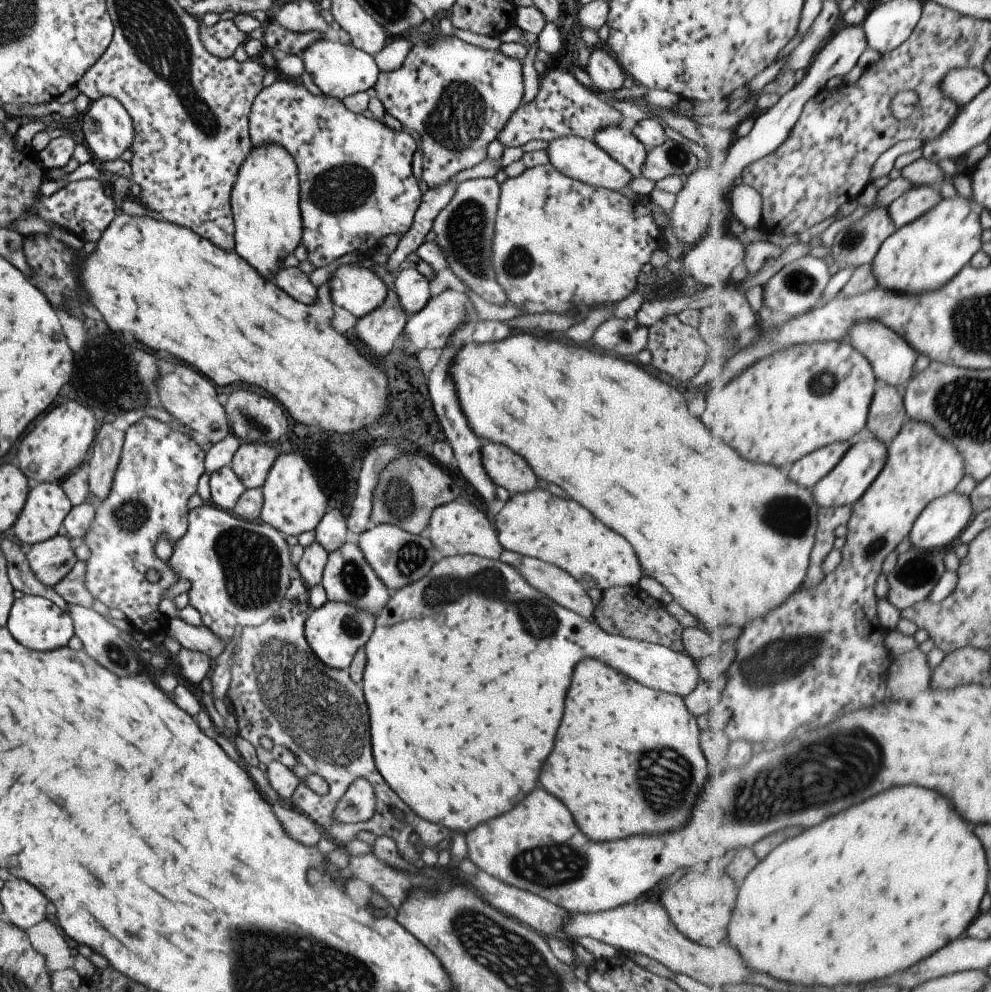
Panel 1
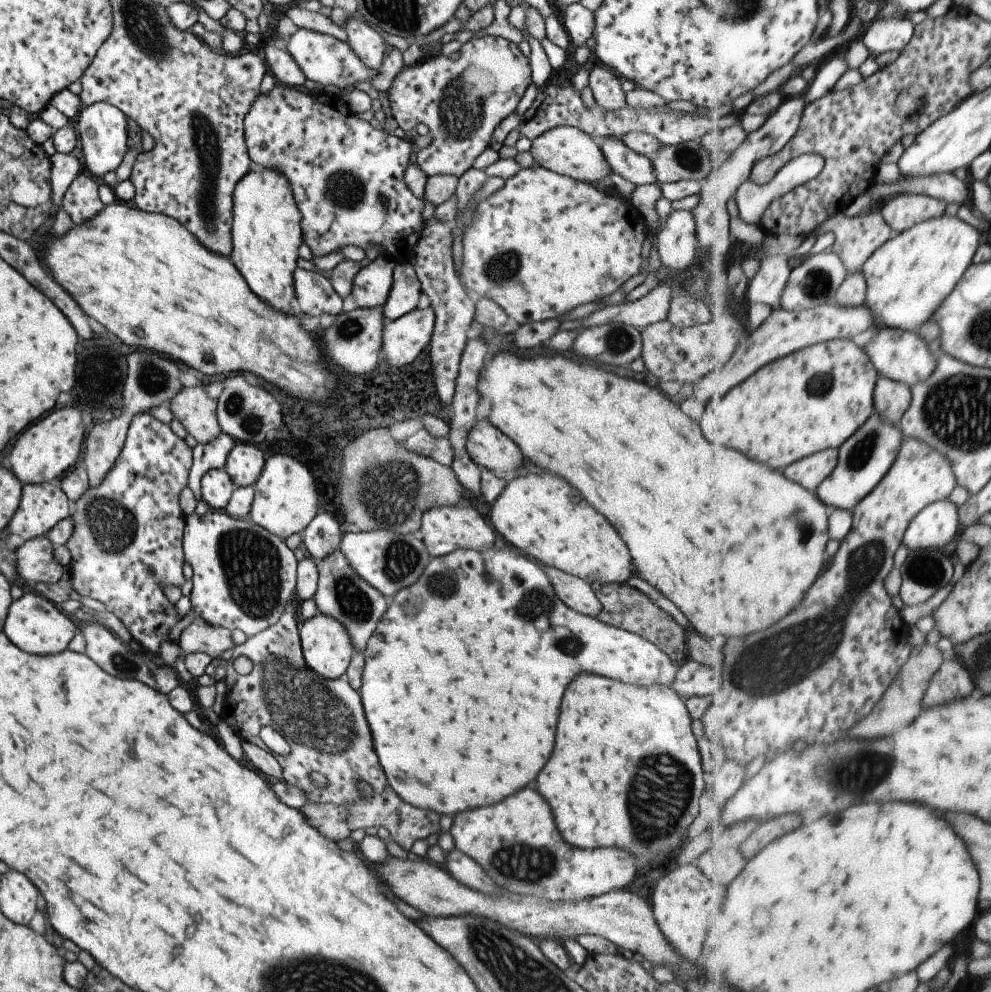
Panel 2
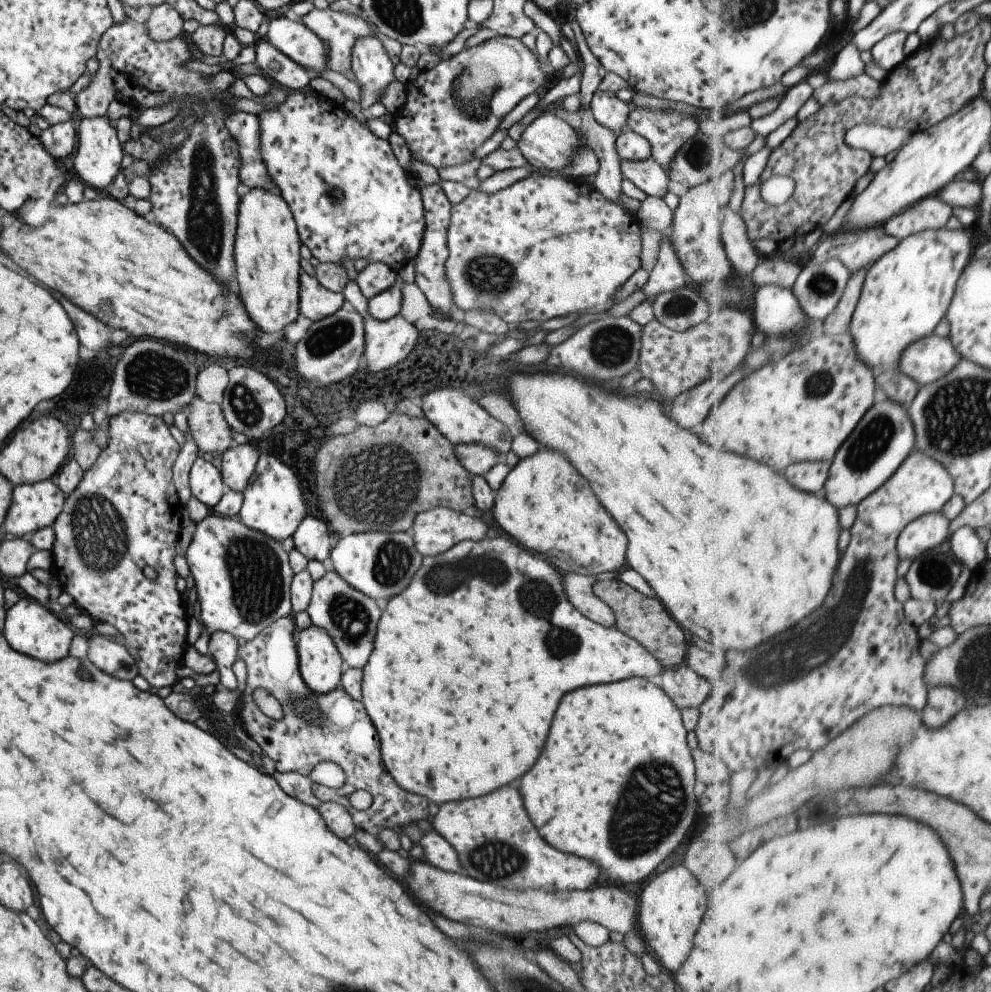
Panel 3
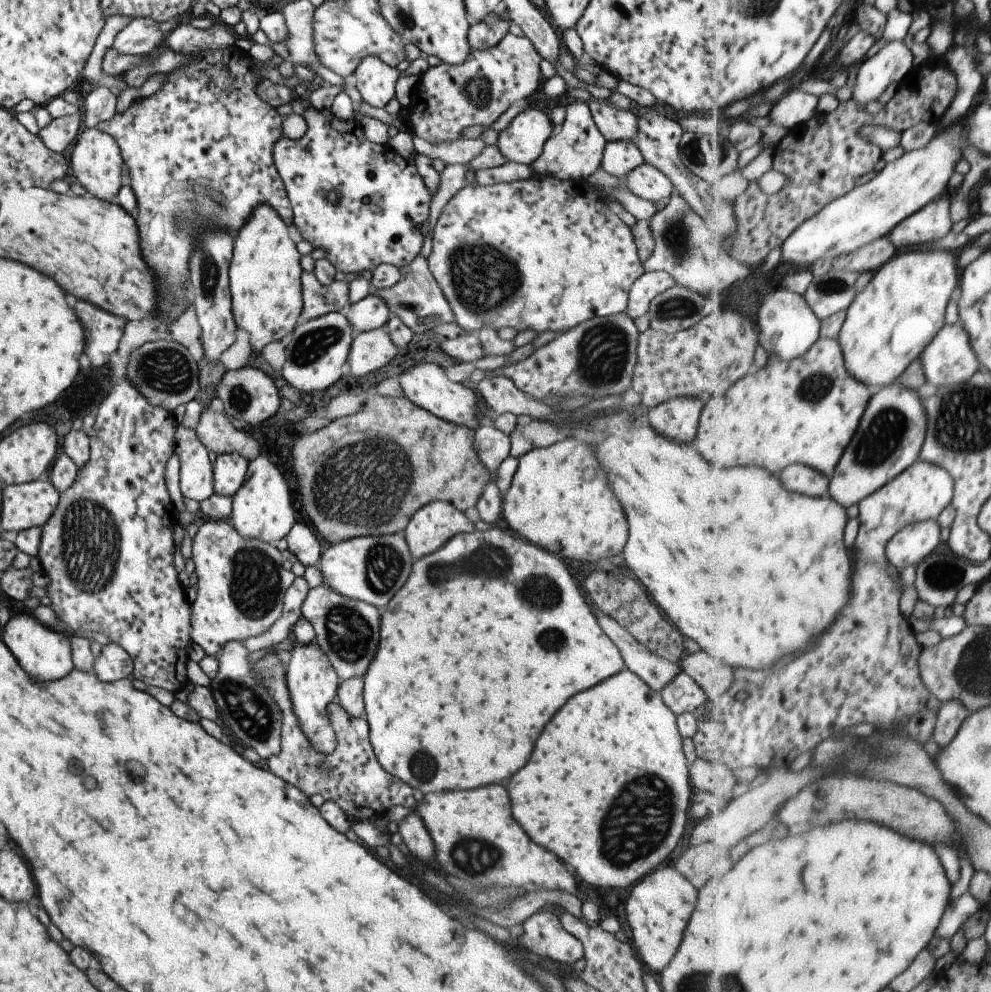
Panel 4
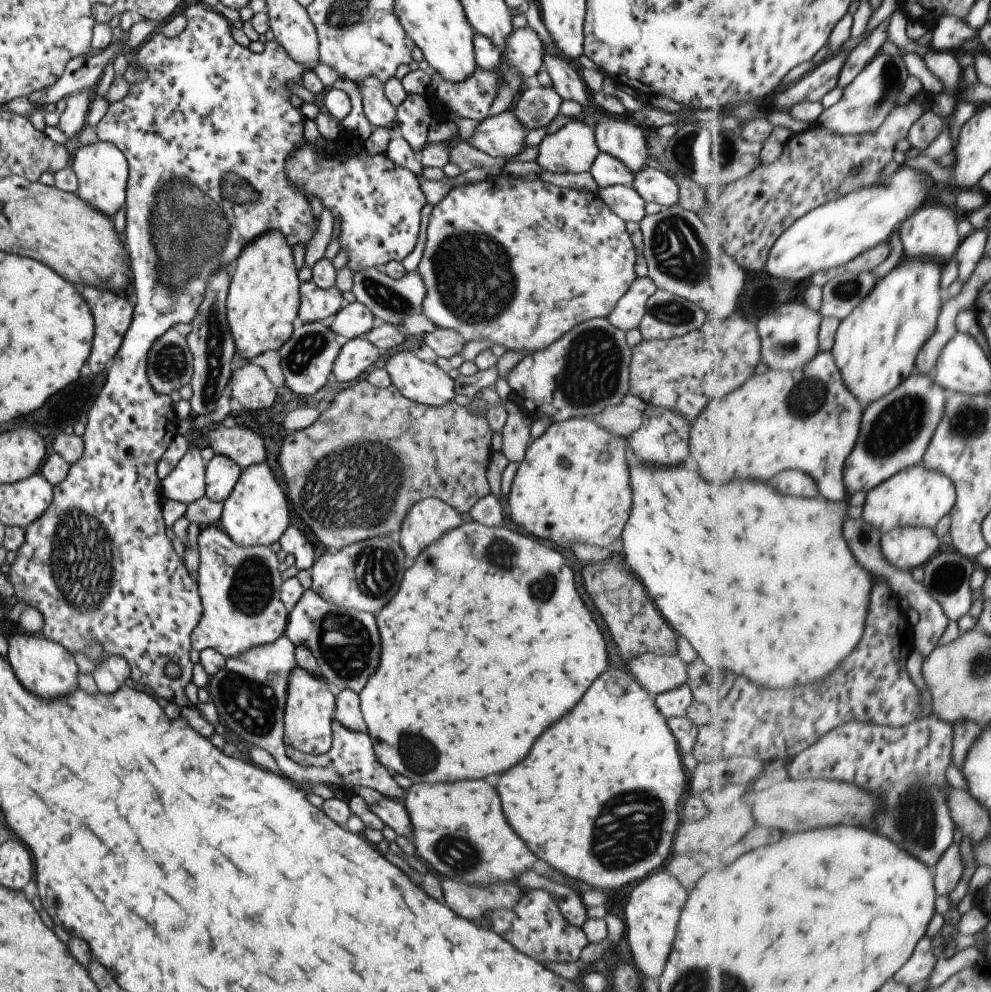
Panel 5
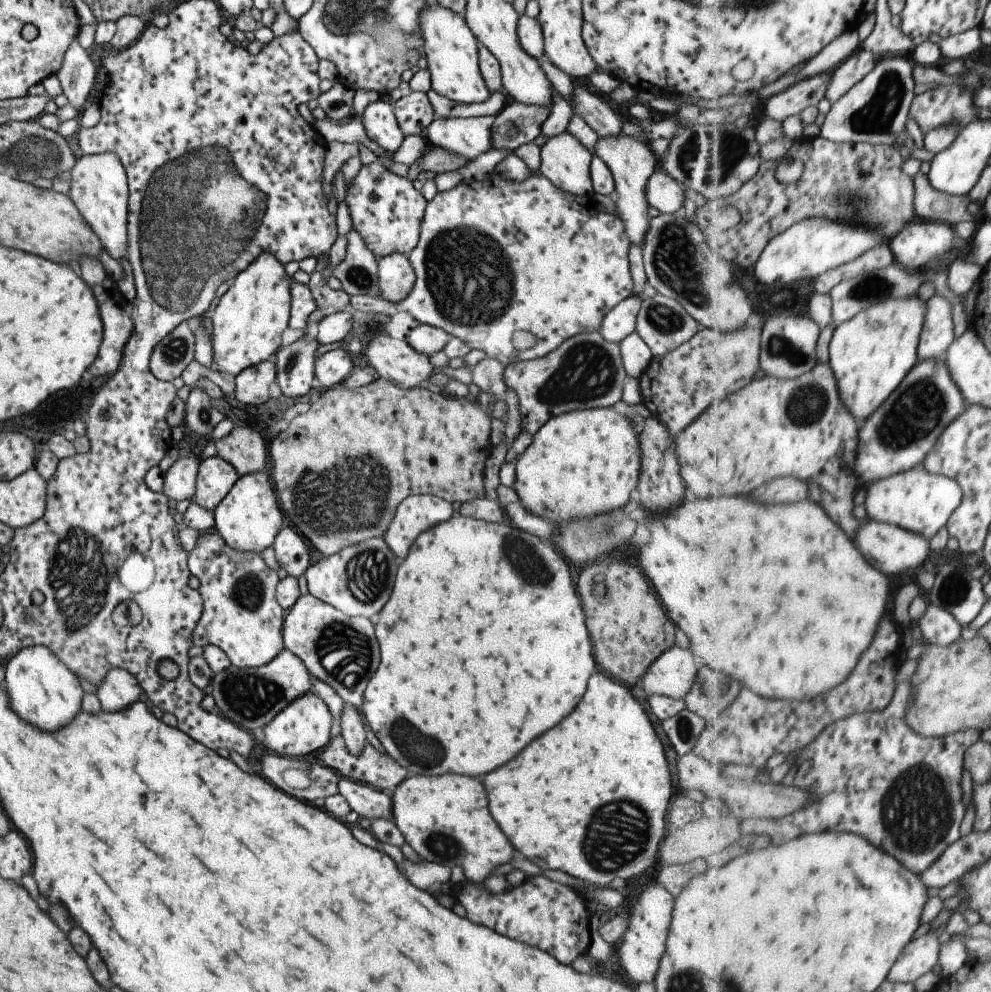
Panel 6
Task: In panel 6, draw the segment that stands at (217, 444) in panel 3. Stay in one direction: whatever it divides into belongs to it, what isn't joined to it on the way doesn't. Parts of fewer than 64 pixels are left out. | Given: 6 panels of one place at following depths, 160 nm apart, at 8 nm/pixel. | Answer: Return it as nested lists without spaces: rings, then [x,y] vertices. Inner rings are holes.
[[[234,427],[227,435],[214,441],[216,455],[228,462],[238,476],[261,472],[265,468],[265,443],[257,431],[249,427]]]

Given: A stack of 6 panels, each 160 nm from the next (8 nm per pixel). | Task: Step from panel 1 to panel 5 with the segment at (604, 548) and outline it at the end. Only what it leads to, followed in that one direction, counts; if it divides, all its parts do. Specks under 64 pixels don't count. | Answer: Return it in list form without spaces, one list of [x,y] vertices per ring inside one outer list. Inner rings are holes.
[[[574,417],[549,424],[549,428],[531,441],[523,459],[513,476],[509,495],[505,498],[509,506],[509,518],[518,529],[549,540],[557,546],[589,544],[607,547],[621,536],[625,520],[629,517],[631,494],[627,486],[629,448],[625,438],[615,438],[603,426],[590,417]]]

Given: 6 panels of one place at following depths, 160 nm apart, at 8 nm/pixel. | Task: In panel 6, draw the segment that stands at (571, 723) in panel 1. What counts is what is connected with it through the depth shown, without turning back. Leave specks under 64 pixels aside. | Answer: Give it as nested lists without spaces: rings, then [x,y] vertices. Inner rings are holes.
[[[596,670],[588,678],[582,696],[583,698],[579,700],[579,704],[573,708],[573,712],[563,722],[559,722],[557,726],[553,726],[551,730],[547,730],[545,734],[541,734],[539,738],[529,742],[511,762],[507,762],[505,766],[489,772],[483,780],[483,786],[487,790],[491,816],[493,816],[496,824],[499,824],[503,834],[511,840],[515,850],[519,850],[529,862],[533,862],[541,870],[547,870],[547,868],[549,870],[561,870],[561,872],[573,876],[583,884],[595,884],[596,888],[607,886],[613,878],[627,880],[631,876],[637,876],[637,874],[645,872],[653,864],[653,860],[657,858],[658,846],[666,833],[665,812],[667,812],[670,803],[669,798],[671,798],[671,780],[669,779],[671,774],[665,759],[663,744],[659,741],[643,706],[633,696],[629,687],[617,679],[607,676],[605,672]]]

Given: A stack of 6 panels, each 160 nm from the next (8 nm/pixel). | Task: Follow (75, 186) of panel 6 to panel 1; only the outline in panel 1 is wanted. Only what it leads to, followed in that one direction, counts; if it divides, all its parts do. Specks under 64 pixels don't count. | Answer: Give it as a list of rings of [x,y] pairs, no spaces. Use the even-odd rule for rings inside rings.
[[[101,95],[97,100],[90,101],[81,116],[81,134],[91,154],[92,162],[100,169],[101,161],[126,157],[134,137],[134,128],[130,116],[121,103],[112,96]]]

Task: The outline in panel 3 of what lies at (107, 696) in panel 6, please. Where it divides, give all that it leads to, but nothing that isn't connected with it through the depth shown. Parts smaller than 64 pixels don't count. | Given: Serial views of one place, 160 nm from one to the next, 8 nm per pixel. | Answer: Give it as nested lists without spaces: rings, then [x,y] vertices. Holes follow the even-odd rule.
[[[92,632],[88,639],[86,657],[99,670],[115,678],[131,681],[138,675],[138,668],[131,654],[109,636]]]

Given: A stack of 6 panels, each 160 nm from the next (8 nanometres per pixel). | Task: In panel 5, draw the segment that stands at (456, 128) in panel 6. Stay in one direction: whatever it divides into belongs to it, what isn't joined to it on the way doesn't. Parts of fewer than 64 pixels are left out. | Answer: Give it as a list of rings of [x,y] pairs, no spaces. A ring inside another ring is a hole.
[[[510,108],[497,116],[488,116],[477,122],[473,134],[464,139],[469,140],[465,144],[471,144],[487,156],[513,158],[524,150],[523,144],[528,132]]]

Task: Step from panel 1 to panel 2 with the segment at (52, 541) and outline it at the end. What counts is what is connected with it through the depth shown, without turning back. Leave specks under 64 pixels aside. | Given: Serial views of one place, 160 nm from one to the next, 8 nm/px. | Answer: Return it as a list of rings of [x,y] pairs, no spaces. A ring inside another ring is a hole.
[[[45,535],[25,540],[15,548],[15,572],[27,585],[57,584],[63,574],[62,566],[53,558],[54,548]]]

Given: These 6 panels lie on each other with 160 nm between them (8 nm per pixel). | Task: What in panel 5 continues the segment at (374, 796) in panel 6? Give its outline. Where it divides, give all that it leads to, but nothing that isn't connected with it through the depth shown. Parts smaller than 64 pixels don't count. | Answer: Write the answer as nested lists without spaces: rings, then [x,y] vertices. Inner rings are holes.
[[[382,797],[375,804],[365,804],[367,810],[373,813],[384,826],[391,828],[397,836],[411,837],[411,824],[401,801]]]

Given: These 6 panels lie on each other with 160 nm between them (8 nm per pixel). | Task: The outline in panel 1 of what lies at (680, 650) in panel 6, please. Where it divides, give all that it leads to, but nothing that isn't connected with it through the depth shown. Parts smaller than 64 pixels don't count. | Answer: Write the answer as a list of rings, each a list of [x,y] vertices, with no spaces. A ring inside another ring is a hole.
[[[502,549],[498,559],[512,566],[529,586],[555,604],[561,605],[584,619],[591,618],[594,606],[587,596],[587,590],[558,566],[505,549]]]

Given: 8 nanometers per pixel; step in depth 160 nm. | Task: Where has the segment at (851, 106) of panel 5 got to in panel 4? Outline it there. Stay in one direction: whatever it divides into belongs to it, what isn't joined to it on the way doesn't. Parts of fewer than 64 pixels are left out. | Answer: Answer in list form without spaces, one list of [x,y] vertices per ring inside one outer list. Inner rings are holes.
[[[889,42],[872,58],[867,58],[859,65],[857,72],[857,80],[853,86],[851,100],[855,100],[857,104],[861,104],[865,108],[865,104],[871,101],[877,101],[881,98],[881,94],[889,88],[893,82],[901,84],[905,80],[905,76],[914,68],[915,58],[913,52],[903,44],[903,42]]]

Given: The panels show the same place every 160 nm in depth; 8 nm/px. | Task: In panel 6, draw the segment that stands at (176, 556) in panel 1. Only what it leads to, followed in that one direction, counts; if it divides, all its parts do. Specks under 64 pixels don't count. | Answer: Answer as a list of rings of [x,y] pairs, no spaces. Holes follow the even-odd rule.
[[[207,532],[198,536],[195,546],[188,552],[187,566],[190,575],[199,580],[198,593],[202,600],[202,613],[190,636],[192,646],[215,645],[225,653],[231,665],[239,668],[258,667],[275,658],[284,648],[281,627],[285,610],[274,595],[277,573],[265,565],[263,558],[253,551],[229,548],[217,532]]]

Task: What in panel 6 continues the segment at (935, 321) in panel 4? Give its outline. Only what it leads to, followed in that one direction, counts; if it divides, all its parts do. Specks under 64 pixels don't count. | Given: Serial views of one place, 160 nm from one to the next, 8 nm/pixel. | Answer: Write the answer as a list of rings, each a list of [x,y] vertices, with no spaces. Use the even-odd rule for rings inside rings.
[[[917,295],[887,299],[837,326],[830,344],[829,363],[838,378],[843,402],[858,419],[860,427],[902,385],[918,363],[927,309],[927,302]]]

